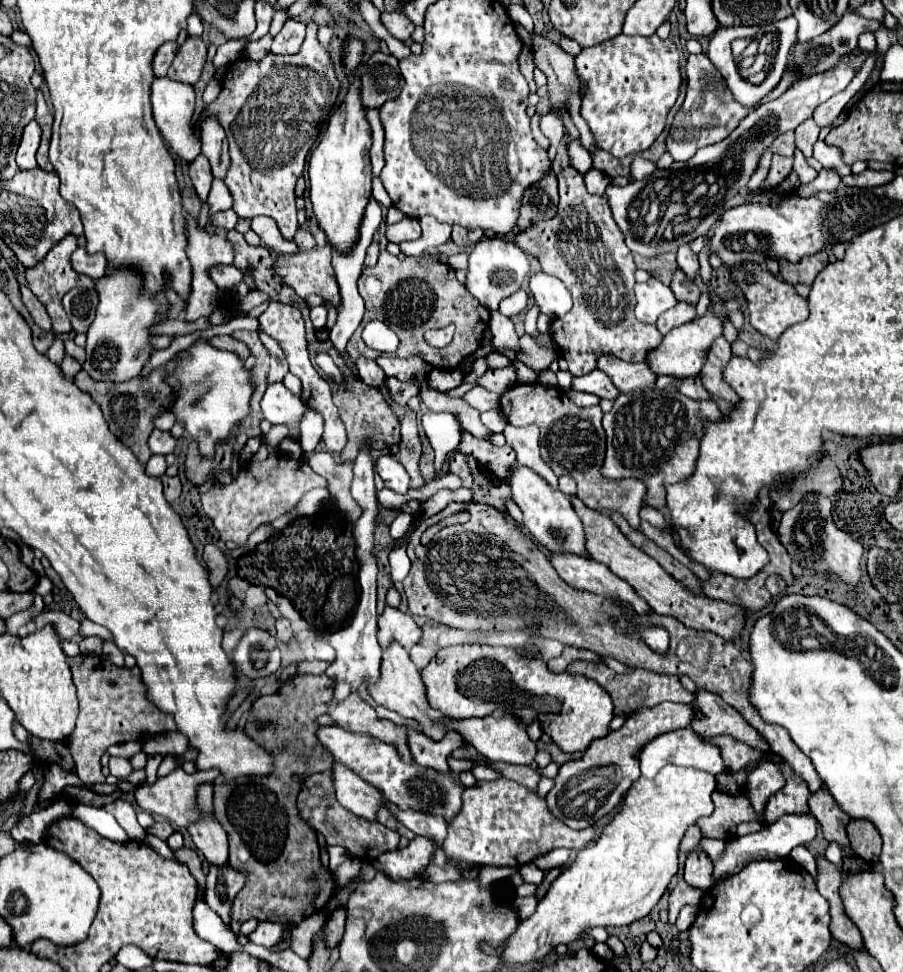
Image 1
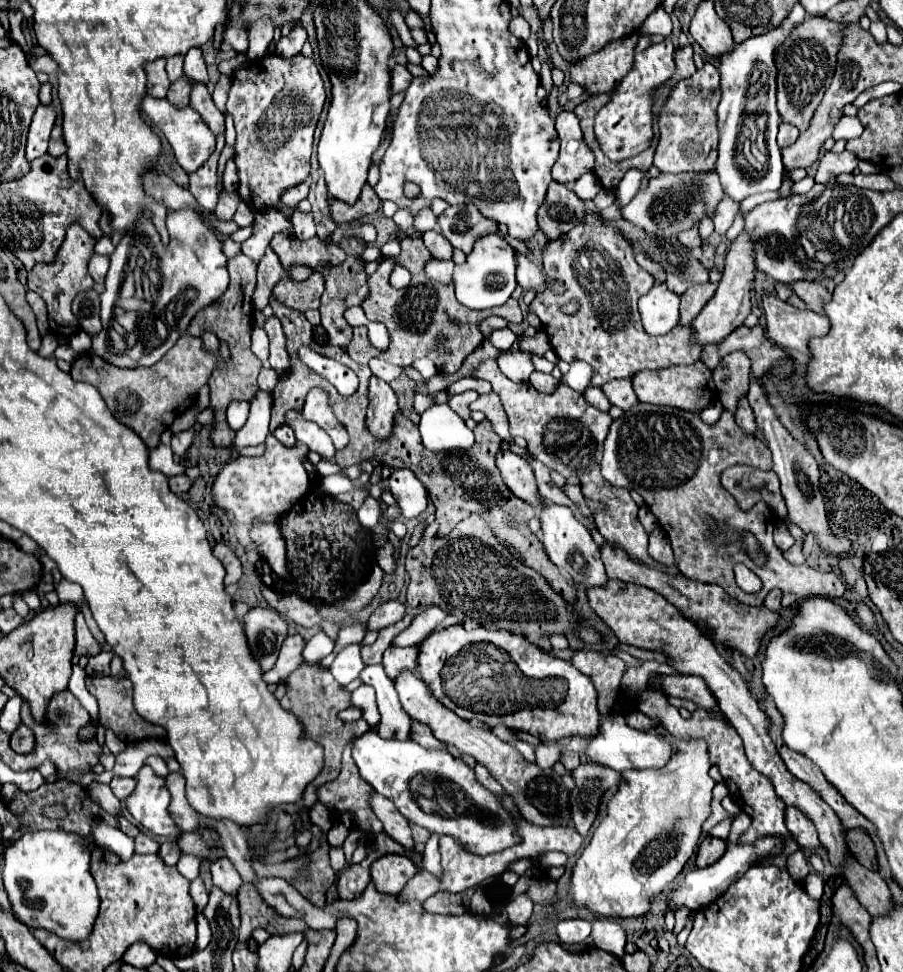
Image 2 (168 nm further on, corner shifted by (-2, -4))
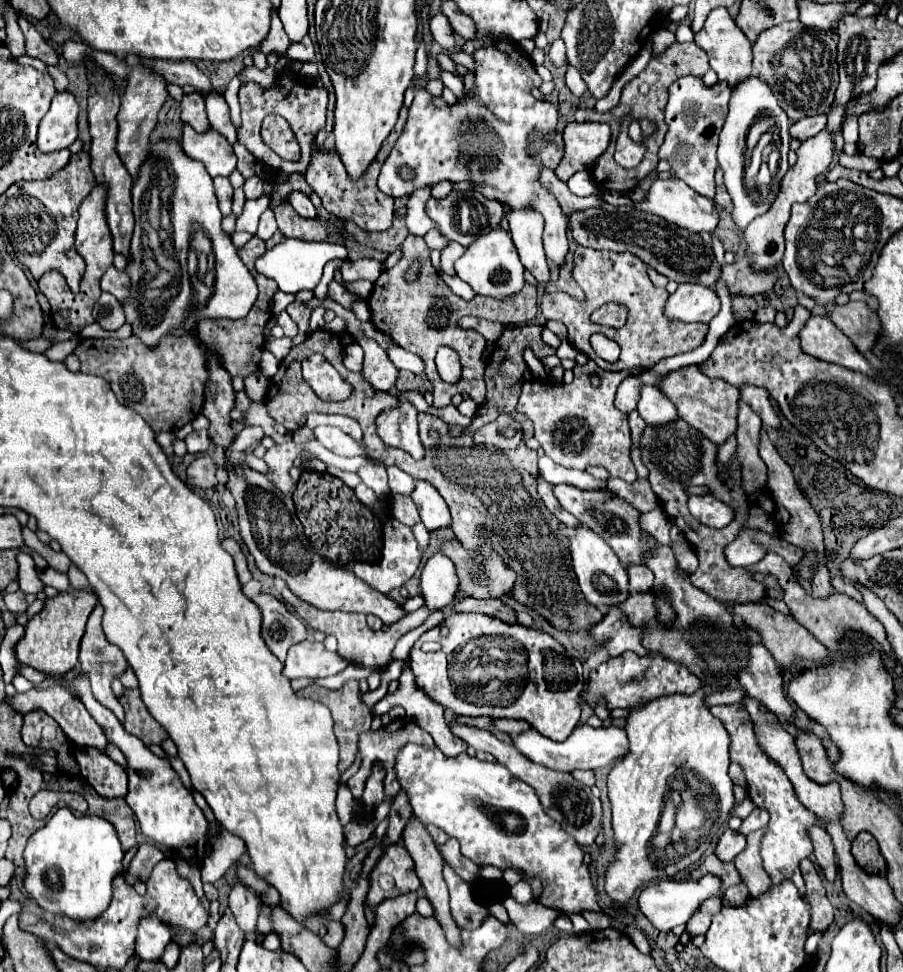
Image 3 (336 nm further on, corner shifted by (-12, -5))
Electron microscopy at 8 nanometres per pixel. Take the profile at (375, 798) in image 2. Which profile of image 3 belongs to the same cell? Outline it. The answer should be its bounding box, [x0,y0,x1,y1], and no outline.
[402,820,462,948]

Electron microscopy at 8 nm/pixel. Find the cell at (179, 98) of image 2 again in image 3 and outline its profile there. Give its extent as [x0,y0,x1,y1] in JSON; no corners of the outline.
[180,92,210,132]

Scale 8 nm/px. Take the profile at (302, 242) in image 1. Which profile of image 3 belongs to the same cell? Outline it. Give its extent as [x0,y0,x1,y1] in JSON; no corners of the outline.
[288,190,316,218]

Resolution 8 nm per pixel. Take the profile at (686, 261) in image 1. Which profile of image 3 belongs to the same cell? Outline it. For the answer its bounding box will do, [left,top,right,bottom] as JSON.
[642,176,718,232]

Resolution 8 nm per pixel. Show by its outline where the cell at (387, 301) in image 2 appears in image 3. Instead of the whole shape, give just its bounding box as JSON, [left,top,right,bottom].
[368,234,536,406]

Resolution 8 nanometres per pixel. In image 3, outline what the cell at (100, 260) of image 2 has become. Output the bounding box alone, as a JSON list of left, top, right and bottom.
[102,266,130,304]

